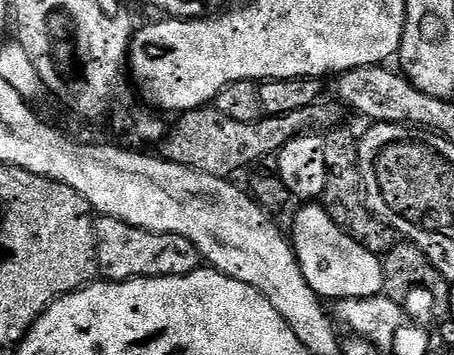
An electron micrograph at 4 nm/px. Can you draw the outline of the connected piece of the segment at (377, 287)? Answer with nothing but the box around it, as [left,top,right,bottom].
[290,202,383,300]

